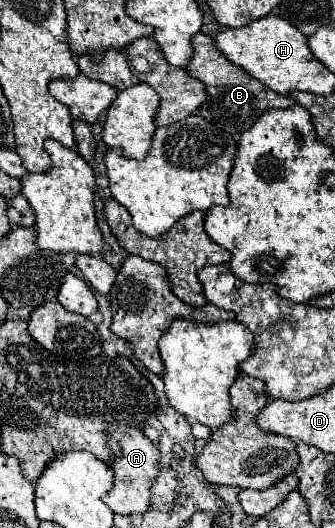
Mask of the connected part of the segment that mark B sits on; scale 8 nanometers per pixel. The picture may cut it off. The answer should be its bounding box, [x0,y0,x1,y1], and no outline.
[187,33,297,133]

